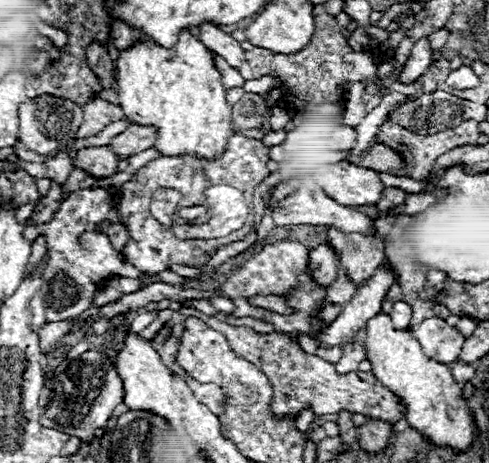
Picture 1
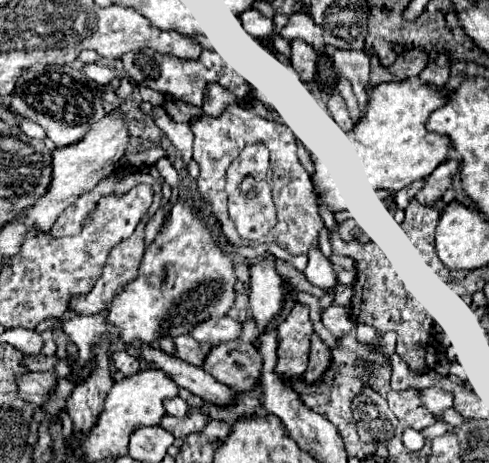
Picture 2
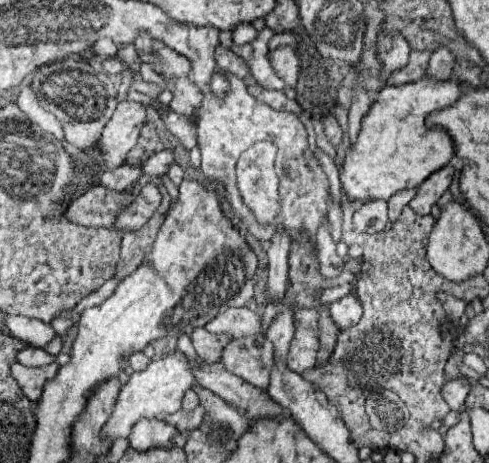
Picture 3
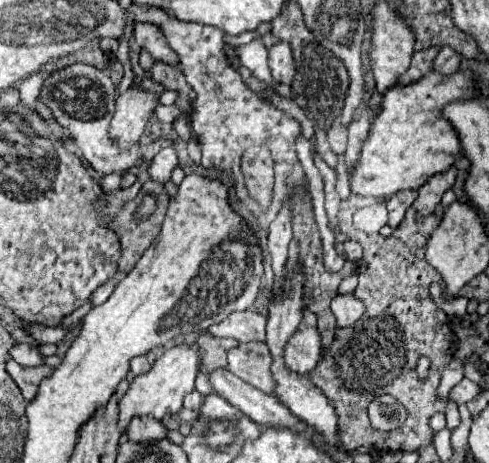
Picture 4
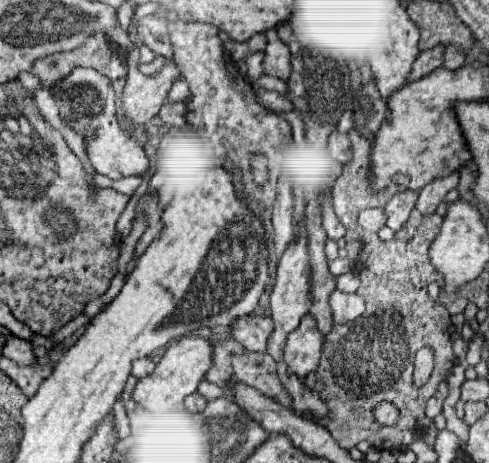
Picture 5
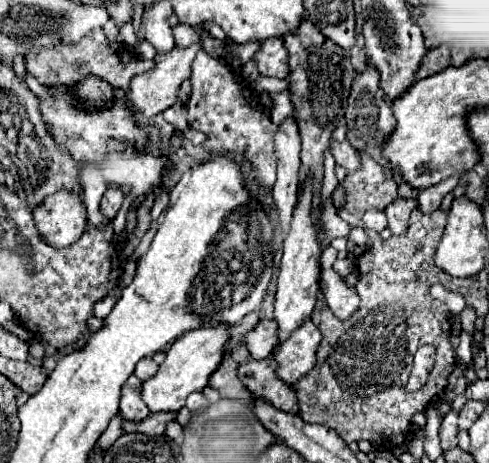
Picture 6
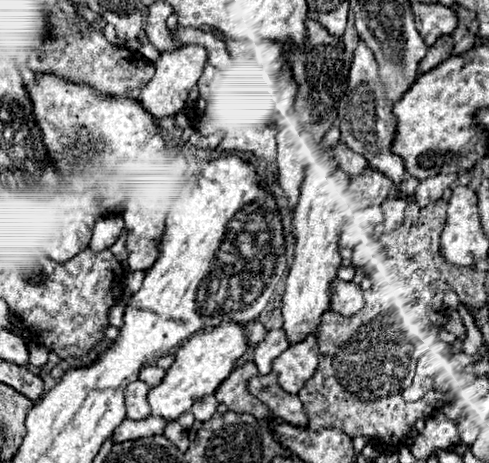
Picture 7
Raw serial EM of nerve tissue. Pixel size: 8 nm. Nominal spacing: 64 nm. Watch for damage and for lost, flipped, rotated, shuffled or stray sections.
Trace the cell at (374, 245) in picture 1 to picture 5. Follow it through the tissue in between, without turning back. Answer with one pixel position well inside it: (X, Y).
(262, 375)

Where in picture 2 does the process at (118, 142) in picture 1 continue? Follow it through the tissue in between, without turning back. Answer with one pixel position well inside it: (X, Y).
(336, 106)

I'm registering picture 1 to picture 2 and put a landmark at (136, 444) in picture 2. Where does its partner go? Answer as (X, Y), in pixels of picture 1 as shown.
(437, 357)

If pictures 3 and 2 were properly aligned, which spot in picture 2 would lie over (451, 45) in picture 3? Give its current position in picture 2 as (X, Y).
(453, 43)

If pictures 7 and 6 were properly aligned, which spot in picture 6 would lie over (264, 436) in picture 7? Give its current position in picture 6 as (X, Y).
(260, 429)

